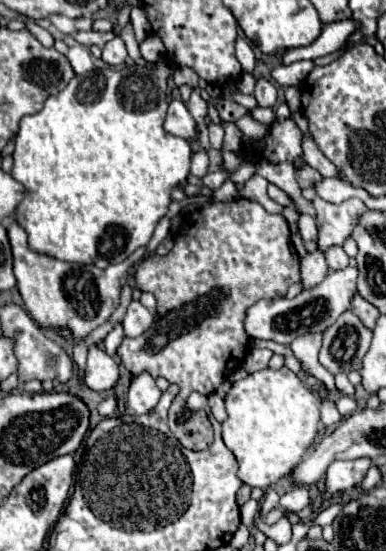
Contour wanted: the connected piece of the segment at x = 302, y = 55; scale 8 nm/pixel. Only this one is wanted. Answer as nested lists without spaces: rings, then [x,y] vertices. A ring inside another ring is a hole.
[[[342,20],[342,22],[332,22],[332,24],[324,24],[322,34],[304,48],[290,48],[284,52],[282,62],[284,64],[292,64],[298,60],[314,60],[318,56],[328,56],[336,50],[340,50],[346,44],[346,38],[358,28],[358,24],[354,20]]]

